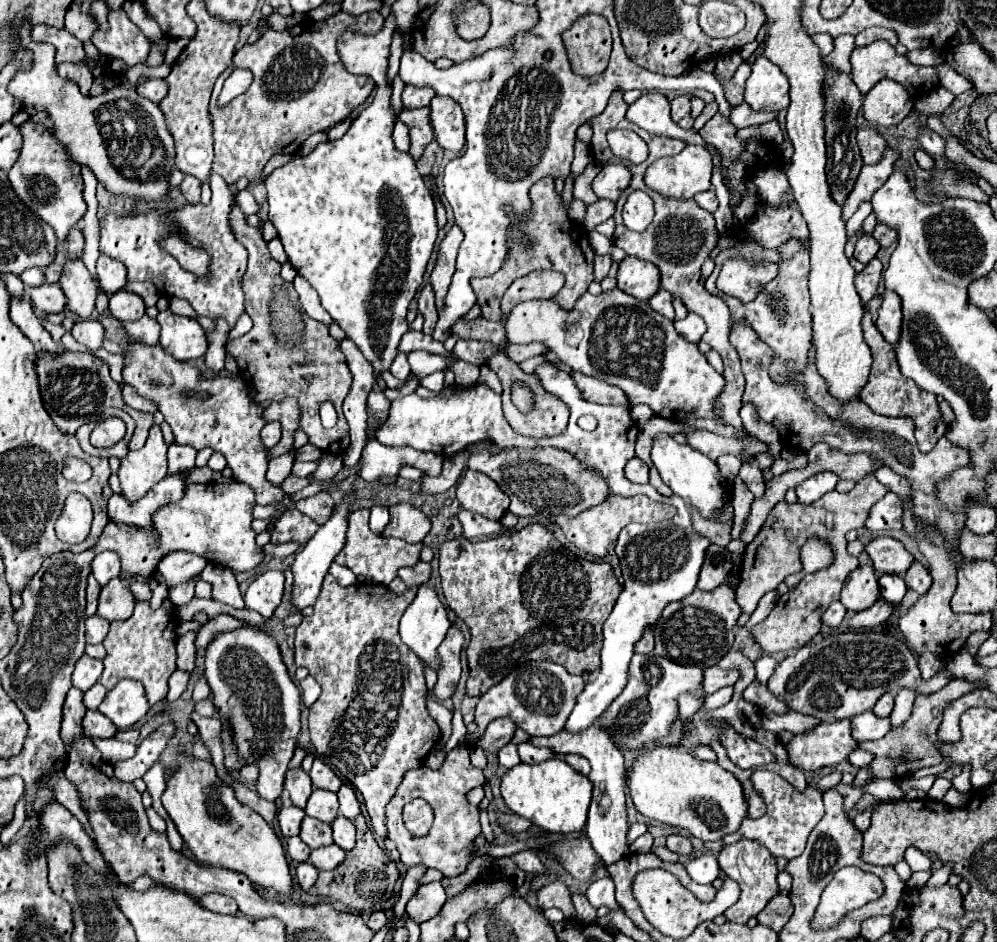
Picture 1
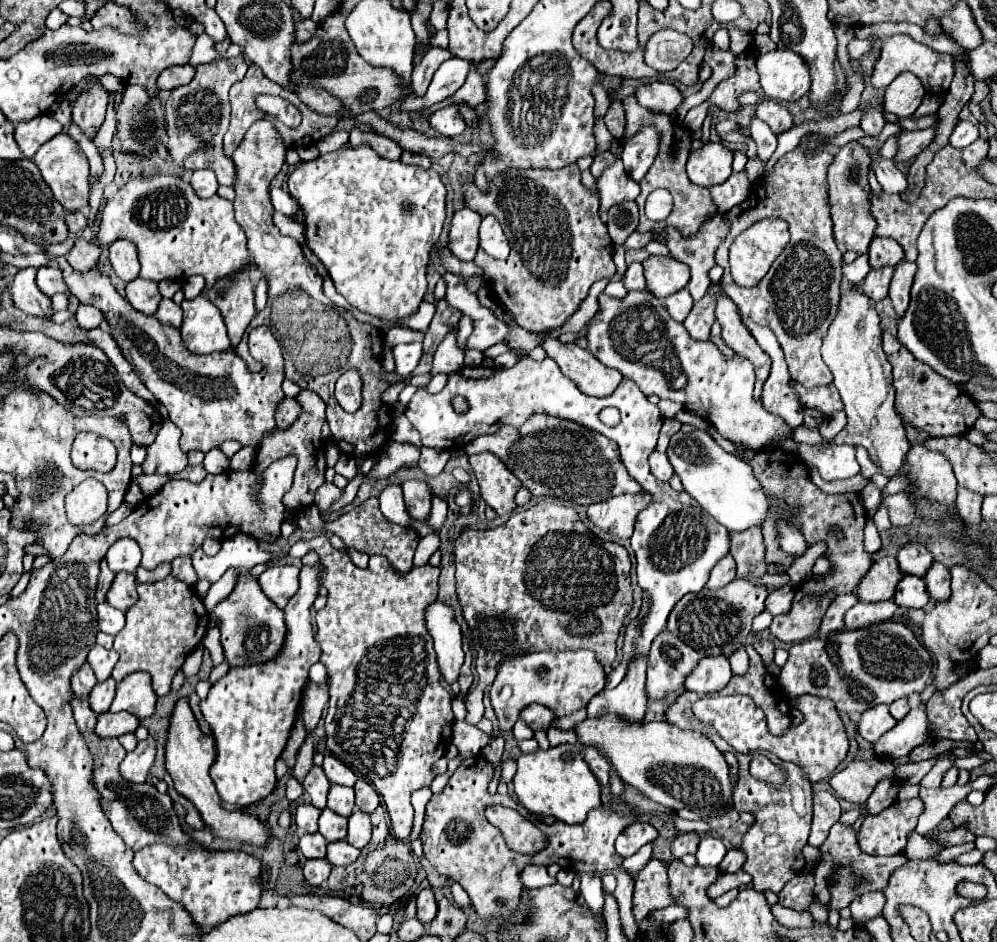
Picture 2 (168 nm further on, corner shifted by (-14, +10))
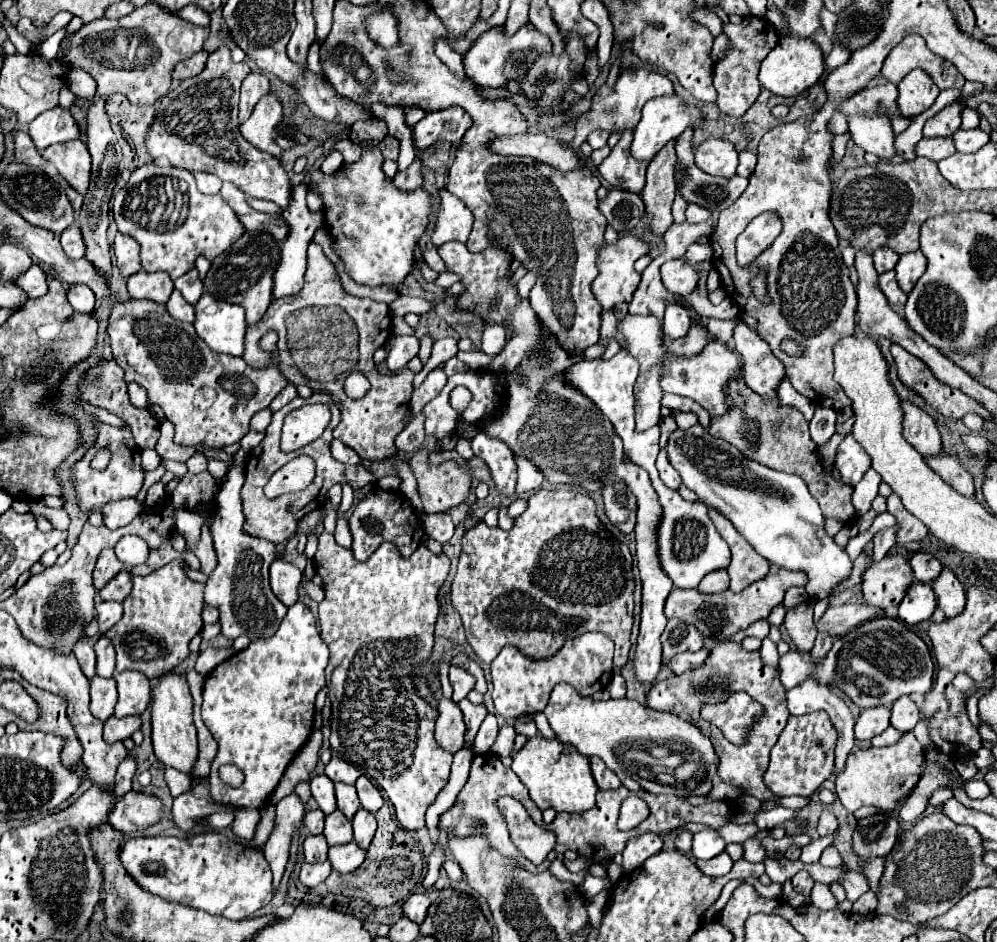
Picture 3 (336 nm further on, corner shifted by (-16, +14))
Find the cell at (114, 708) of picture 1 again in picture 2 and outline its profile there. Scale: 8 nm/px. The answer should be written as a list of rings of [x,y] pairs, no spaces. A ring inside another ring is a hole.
[[[134,672],[118,682],[116,698],[110,706],[110,712],[130,712],[134,716],[148,718],[154,714],[156,694],[152,690],[152,678],[146,672]]]

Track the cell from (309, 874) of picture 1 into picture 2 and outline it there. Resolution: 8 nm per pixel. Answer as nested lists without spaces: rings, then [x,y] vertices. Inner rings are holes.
[[[326,858],[322,860],[306,860],[304,864],[304,878],[310,886],[320,886],[330,876],[330,862]]]

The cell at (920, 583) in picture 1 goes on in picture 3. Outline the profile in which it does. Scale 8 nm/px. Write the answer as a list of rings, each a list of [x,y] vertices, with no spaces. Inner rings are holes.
[[[948,566],[942,568],[936,582],[932,582],[932,588],[936,592],[936,602],[944,610],[946,618],[952,618],[952,616],[962,612],[962,608],[966,604],[964,588],[962,588],[960,580],[954,576],[954,572]]]

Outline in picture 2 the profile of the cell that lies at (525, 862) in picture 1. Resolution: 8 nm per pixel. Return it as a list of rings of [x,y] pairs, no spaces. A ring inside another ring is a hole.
[[[580,872],[580,878],[582,878],[580,892],[582,892],[582,896],[584,896],[588,908],[592,910],[592,914],[594,914],[596,918],[602,918],[602,908],[604,908],[604,890],[602,890],[600,876]]]

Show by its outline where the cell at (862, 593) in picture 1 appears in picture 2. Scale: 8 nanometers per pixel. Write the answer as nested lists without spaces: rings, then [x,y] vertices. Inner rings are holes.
[[[884,556],[872,564],[858,586],[858,598],[862,602],[882,602],[892,600],[898,582],[902,580],[902,570],[894,556]]]

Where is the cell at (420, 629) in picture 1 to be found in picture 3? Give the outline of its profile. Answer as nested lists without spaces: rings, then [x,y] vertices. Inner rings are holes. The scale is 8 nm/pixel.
[[[450,666],[450,684],[454,688],[454,694],[452,694],[454,702],[460,702],[462,698],[466,698],[466,694],[474,688],[474,682],[476,680],[464,668]]]

